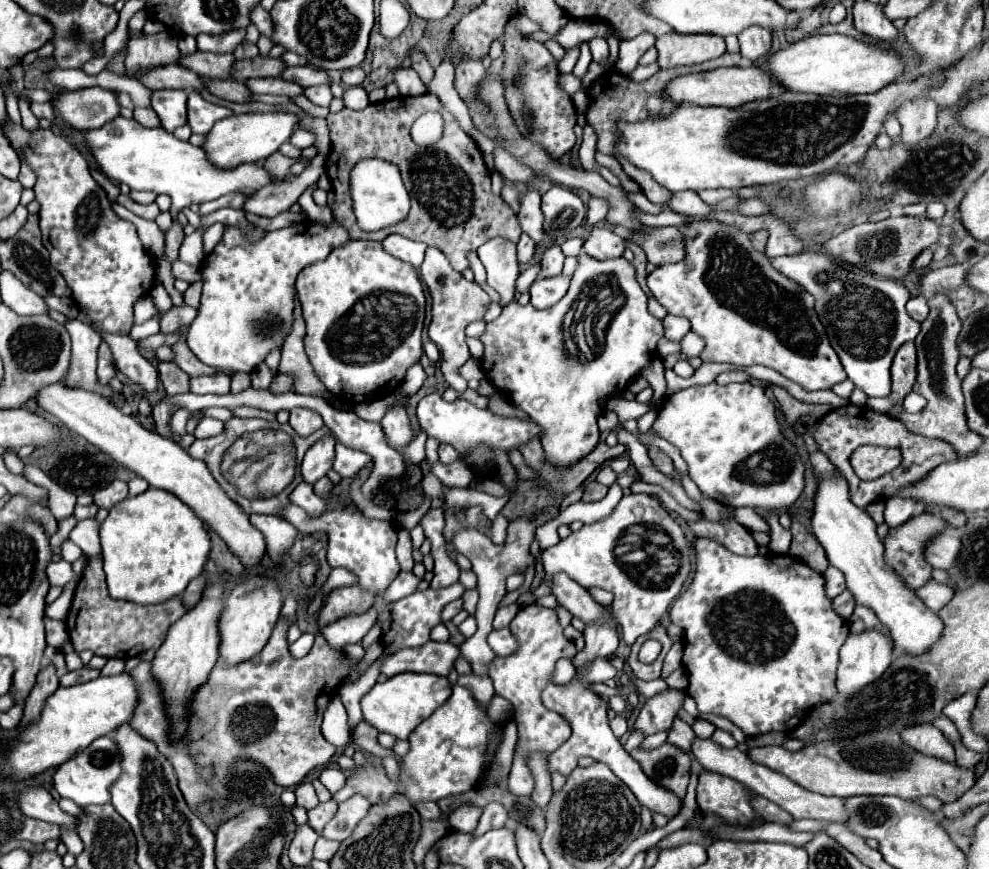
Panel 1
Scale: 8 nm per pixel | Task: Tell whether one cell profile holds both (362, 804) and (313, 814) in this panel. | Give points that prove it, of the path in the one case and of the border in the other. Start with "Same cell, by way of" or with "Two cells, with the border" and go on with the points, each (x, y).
Two cells, with the border (320, 834), (325, 825), (335, 817), (339, 804)

